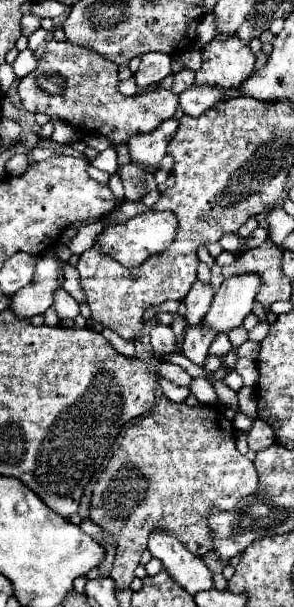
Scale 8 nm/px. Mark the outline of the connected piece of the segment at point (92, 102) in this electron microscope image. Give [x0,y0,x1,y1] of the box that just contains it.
[18,39,178,147]

